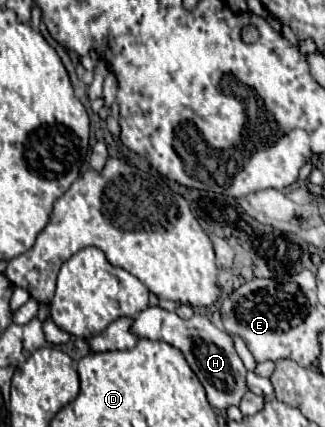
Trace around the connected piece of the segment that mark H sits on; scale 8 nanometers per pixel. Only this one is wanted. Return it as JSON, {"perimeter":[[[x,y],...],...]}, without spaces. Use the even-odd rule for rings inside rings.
{"perimeter":[[[160,306],[146,308],[134,318],[132,332],[138,338],[166,342],[166,344],[178,348],[184,354],[184,358],[188,360],[188,364],[194,370],[194,374],[198,376],[198,380],[202,382],[202,386],[206,388],[208,402],[214,408],[226,410],[228,406],[240,404],[240,398],[248,390],[248,386],[246,386],[246,372],[248,370],[242,364],[242,360],[234,348],[232,336],[228,332],[216,328],[208,316],[194,314],[192,318],[182,320],[176,312],[166,312]]]}

